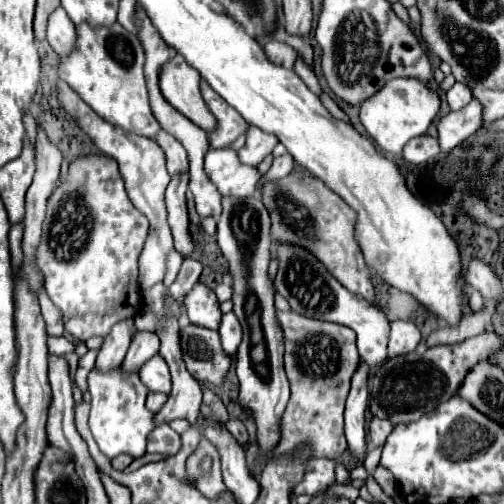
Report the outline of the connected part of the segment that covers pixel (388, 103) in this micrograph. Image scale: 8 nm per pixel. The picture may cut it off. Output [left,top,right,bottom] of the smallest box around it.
[360,79,440,155]

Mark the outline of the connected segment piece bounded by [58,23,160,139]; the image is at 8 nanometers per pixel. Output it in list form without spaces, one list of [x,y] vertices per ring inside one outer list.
[[[114,23],[108,29],[92,29],[90,25],[80,25],[76,31],[76,49],[60,61],[60,79],[66,81],[108,123],[152,139],[160,125],[150,109],[150,97],[144,79],[146,53],[138,37],[126,31],[120,23]]]

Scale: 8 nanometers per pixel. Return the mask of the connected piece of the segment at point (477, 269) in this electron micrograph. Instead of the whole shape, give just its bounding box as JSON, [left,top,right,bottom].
[464,257,502,297]

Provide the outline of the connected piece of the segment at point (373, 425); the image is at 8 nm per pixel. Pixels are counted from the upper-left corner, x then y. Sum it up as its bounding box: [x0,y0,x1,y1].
[368,417,394,445]

